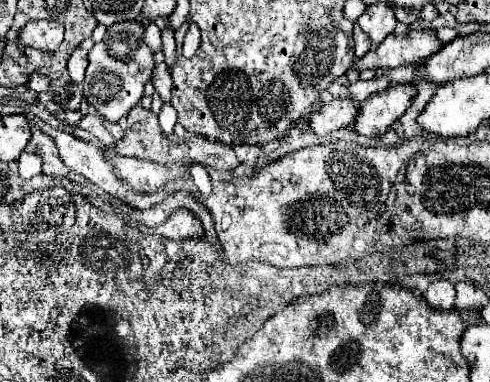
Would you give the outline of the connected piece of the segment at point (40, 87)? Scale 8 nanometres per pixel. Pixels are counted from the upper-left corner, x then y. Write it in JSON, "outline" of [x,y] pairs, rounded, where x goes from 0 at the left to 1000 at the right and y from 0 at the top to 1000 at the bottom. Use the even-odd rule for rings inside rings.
{"outline":[[[65,191],[61,217],[57,217],[57,228],[61,228],[65,238],[73,238],[73,243],[94,238],[94,233],[98,233],[98,223],[102,223],[102,207],[98,207],[94,196],[86,196],[86,191]]]}

